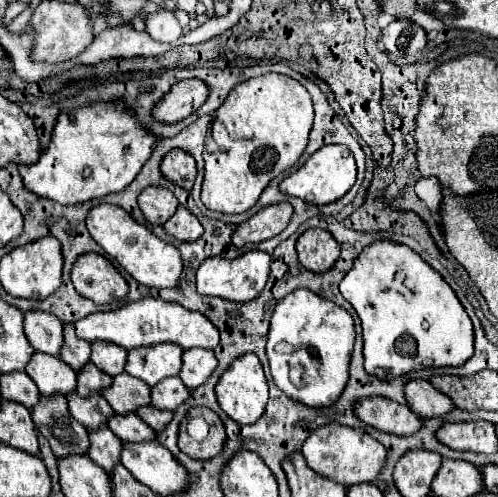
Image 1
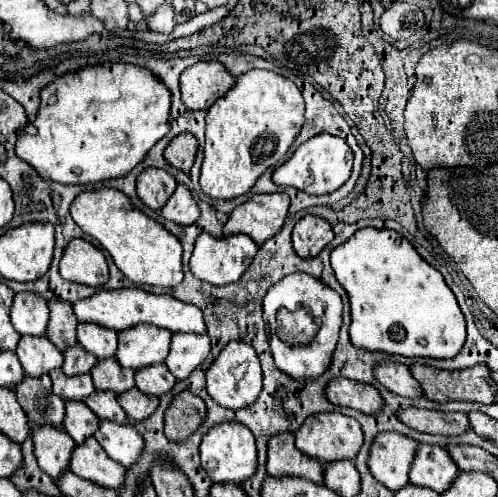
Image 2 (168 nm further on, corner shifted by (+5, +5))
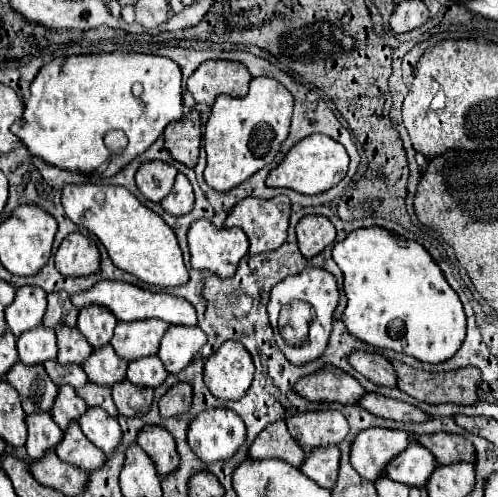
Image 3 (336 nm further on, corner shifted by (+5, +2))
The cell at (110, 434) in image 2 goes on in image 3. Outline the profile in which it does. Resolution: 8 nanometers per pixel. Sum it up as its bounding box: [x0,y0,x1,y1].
[79,406,121,454]

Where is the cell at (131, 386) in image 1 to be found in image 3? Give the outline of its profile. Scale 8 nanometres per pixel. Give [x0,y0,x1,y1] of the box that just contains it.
[81,344,127,386]

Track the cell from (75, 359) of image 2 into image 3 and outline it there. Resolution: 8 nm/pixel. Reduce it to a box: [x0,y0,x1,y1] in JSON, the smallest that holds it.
[57,326,93,364]

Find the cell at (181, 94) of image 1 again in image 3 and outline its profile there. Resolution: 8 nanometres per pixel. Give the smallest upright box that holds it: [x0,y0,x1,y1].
[187,60,251,106]

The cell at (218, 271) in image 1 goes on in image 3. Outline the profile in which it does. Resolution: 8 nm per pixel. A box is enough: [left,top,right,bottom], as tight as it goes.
[187,218,249,278]

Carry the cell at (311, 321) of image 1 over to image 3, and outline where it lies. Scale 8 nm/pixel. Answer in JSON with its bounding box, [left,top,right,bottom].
[267,268,339,364]

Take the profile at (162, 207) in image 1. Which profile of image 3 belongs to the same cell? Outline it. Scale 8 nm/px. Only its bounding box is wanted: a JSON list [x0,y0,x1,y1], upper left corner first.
[135,160,177,202]

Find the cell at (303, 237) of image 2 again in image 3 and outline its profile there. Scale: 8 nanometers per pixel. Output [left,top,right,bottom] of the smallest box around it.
[297,216,335,258]

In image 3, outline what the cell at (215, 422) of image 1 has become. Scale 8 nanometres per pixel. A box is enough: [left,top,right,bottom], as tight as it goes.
[159,382,191,418]

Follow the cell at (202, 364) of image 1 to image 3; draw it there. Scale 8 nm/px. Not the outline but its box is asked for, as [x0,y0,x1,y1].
[157,326,207,372]

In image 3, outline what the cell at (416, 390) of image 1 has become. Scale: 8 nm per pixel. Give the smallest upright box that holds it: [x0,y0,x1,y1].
[349,350,397,386]

